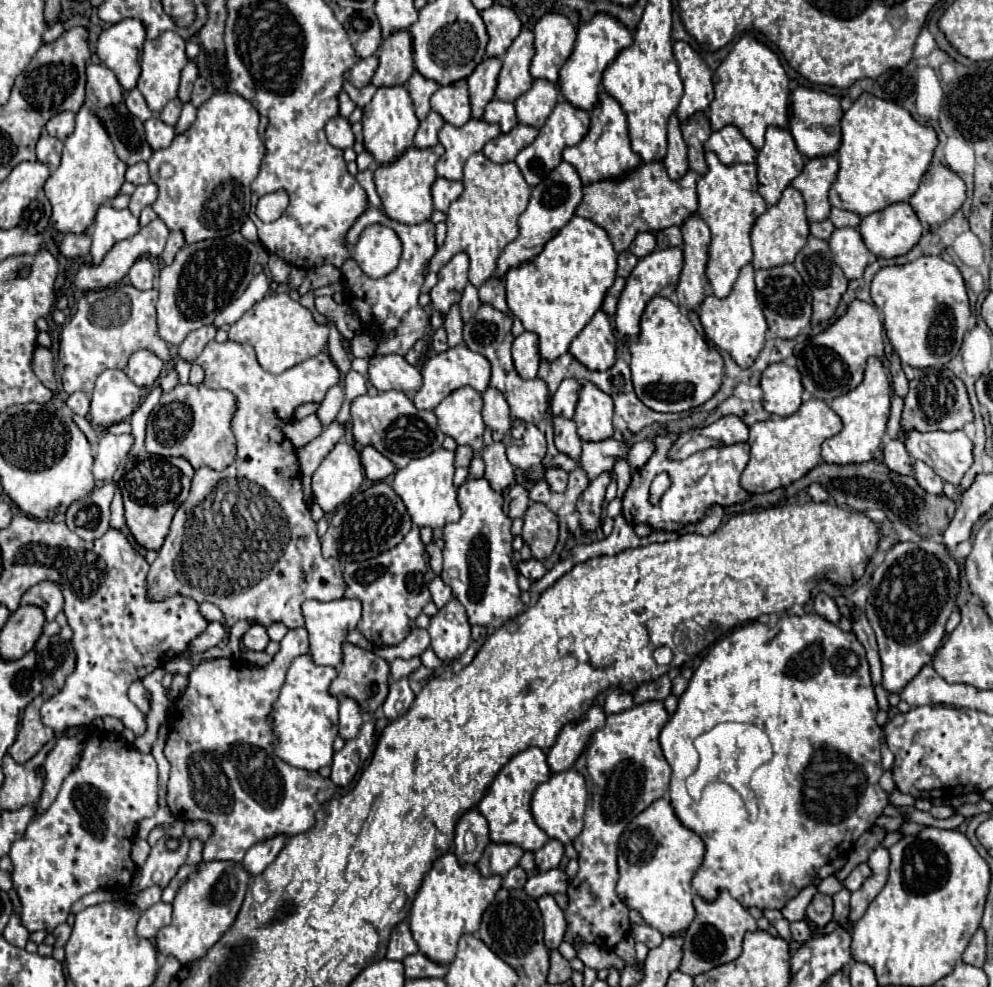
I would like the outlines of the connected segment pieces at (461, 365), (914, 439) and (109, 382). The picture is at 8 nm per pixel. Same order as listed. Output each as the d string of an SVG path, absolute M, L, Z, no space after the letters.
M455 346L455 348L449 348L447 352L431 356L423 366L421 374L423 374L423 384L417 392L413 392L411 402L419 410L433 410L445 396L449 396L453 390L461 386L473 386L477 392L483 392L489 386L491 366L485 356L471 352L467 346Z
M963 430L955 432L905 432L905 448L909 456L929 464L943 480L959 484L961 476L973 462L973 442Z
M105 370L99 374L91 396L91 422L97 426L117 424L129 418L139 404L141 388L123 370Z

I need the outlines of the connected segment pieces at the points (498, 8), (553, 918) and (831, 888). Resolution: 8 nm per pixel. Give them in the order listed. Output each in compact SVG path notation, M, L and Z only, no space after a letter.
M499 2L481 10L481 18L483 18L483 22L487 26L487 34L489 34L487 54L501 56L509 48L509 42L513 42L513 38L517 38L517 34L521 30L521 20L509 6L503 6Z
M551 894L541 896L537 900L537 904L539 904L539 910L543 914L543 922L545 922L545 946L549 950L553 950L561 944L561 940L565 936L565 930L567 930L565 914Z
M827 876L825 880L821 880L821 884L819 884L819 890L823 892L823 894L835 894L837 890L841 890L843 886L841 886L841 882L835 878L835 876Z

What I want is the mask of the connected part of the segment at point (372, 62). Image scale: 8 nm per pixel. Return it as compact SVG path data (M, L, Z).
M369 56L359 60L353 68L351 68L351 84L355 88L365 88L367 84L371 84L371 78L375 74L375 68L379 64L377 56Z

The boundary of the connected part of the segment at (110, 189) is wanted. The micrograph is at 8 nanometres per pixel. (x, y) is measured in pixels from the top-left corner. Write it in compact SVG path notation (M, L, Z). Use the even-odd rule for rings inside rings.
M83 104L75 116L75 122L75 132L65 140L59 168L45 182L45 194L53 206L51 222L55 230L63 234L87 230L95 218L97 208L119 194L127 170L125 162L117 158L115 146L105 130L105 124L101 122L95 110Z

